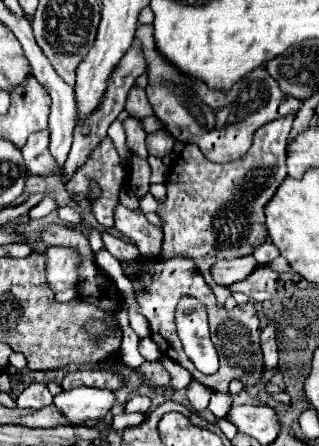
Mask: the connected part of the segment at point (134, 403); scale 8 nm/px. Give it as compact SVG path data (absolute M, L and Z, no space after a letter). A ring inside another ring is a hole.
M134 396L126 406L124 406L124 412L130 414L130 412L142 412L146 414L150 410L150 398L148 396Z

